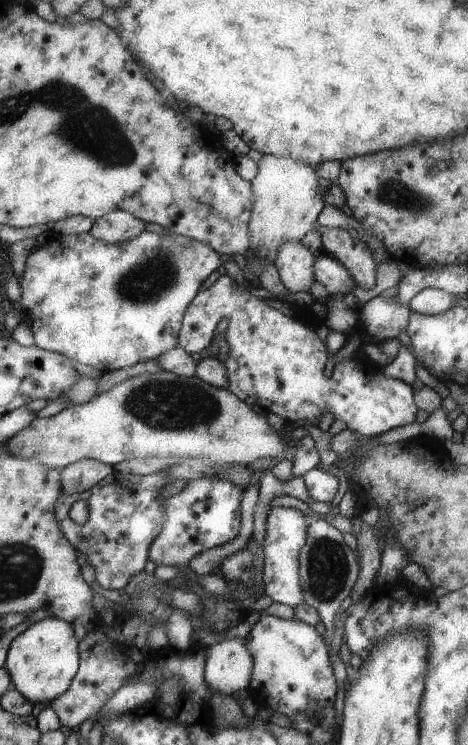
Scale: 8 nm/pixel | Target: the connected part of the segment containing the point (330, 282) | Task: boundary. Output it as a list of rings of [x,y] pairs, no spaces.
[[[325,251],[316,253],[314,276],[315,280],[320,282],[330,295],[347,295],[356,286],[349,270]]]

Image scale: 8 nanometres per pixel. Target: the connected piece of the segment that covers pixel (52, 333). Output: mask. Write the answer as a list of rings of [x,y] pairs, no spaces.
[[[142,231],[135,239],[127,240],[126,243],[112,244],[96,238],[91,232],[79,235],[56,234],[52,240],[41,247],[35,247],[28,257],[25,269],[21,274],[21,285],[23,297],[20,308],[33,321],[38,346],[43,349],[59,352],[78,360],[88,366],[98,368],[102,373],[112,372],[124,367],[131,367],[133,364],[141,363],[150,359],[157,359],[161,354],[179,346],[179,332],[183,326],[183,316],[187,312],[192,299],[199,294],[202,282],[222,265],[218,258],[218,251],[211,245],[199,240],[185,237],[184,235],[160,235],[151,231]]]

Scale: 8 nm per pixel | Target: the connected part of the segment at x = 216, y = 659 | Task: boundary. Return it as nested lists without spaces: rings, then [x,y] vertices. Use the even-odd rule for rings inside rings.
[[[244,639],[224,640],[206,647],[204,680],[212,694],[232,695],[248,689],[253,658]]]

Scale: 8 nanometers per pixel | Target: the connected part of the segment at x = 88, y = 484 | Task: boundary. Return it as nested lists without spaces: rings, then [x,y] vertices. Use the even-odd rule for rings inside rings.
[[[82,459],[62,470],[63,492],[66,495],[86,492],[107,479],[116,468],[98,459]]]

